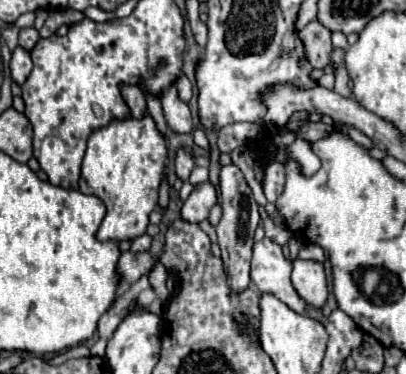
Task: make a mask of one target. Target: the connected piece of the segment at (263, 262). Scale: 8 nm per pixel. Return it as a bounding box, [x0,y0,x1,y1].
[252,237,308,313]

